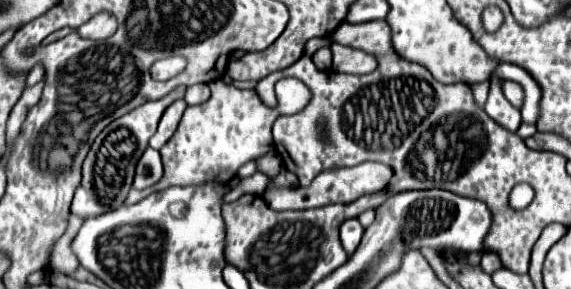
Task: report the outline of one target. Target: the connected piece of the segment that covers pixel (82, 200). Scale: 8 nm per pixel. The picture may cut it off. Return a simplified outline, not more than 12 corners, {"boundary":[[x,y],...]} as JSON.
{"boundary":[[176,87],[112,121],[94,141],[72,213],[124,205],[138,159]]}

